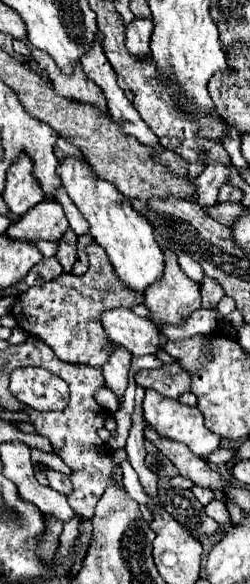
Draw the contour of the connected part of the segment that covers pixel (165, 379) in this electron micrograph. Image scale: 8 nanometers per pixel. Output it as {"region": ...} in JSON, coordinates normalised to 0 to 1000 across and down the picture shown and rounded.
{"region":[[[712,620],[640,627],[624,634],[560,634],[536,640],[536,651],[568,664],[616,664],[648,678],[712,682],[736,671],[760,671],[760,644],[728,634]]]}

